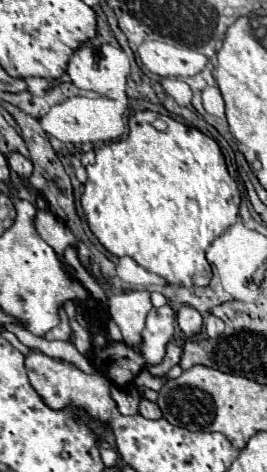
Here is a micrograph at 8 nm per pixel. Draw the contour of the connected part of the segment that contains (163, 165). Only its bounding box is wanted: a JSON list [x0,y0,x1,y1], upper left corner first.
[82,110,240,286]

